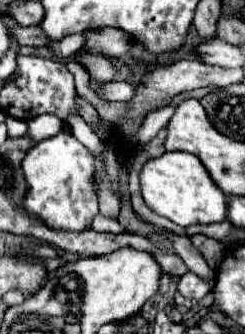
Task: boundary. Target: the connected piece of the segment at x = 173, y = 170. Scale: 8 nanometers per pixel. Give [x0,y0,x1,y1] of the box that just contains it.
[141,151,227,227]

